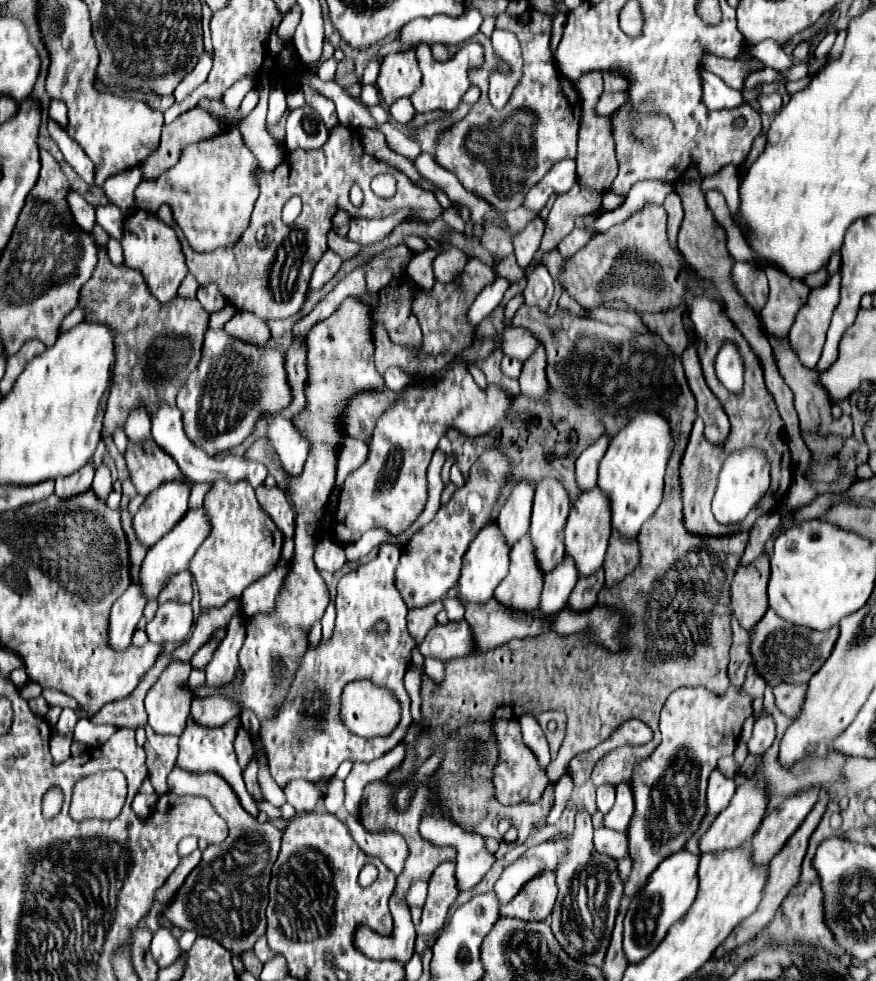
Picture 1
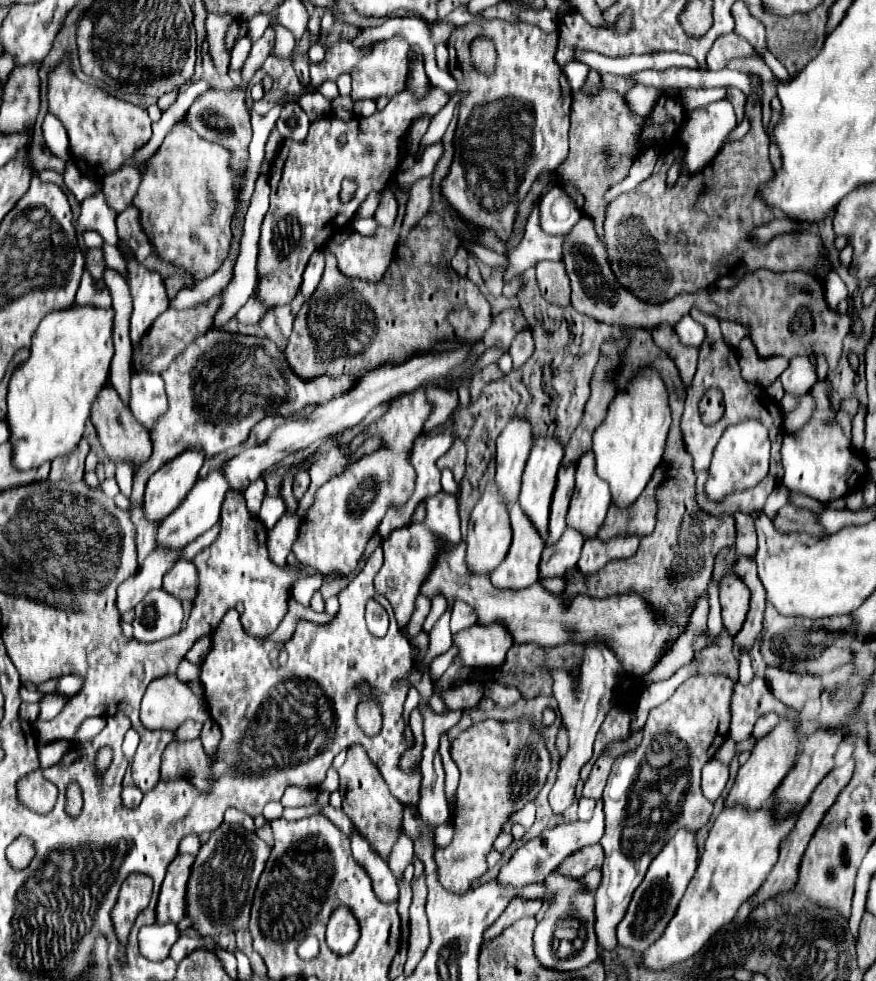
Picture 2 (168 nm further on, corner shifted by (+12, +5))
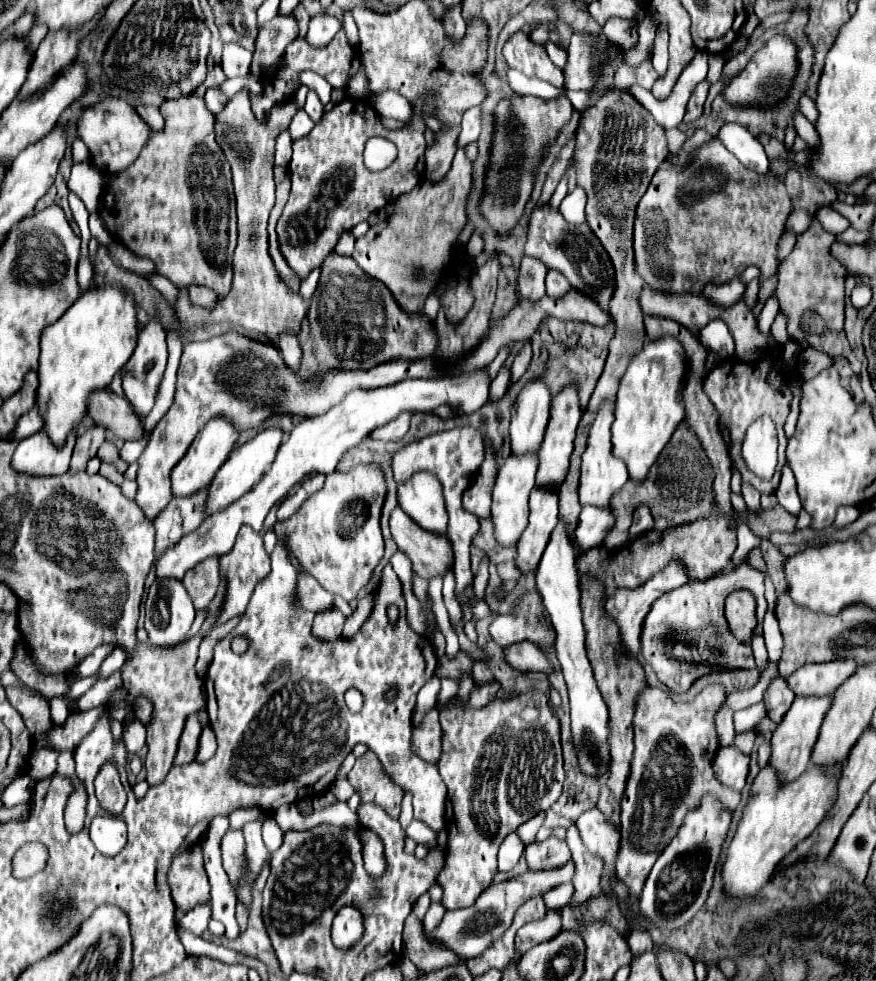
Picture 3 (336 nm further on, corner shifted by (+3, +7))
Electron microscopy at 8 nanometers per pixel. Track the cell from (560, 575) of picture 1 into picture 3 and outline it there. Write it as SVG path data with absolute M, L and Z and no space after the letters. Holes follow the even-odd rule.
M594 506L582 508L578 516L578 526L576 526L576 542L580 552L588 552L594 546L602 546L608 530L612 528L612 512L610 510L600 510Z

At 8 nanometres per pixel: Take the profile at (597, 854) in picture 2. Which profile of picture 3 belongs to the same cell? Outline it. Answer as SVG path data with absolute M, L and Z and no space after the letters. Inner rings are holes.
M570 860L568 864L560 866L560 868L554 868L554 870L540 870L540 872L524 872L520 876L514 876L506 882L500 882L500 884L490 884L480 896L478 896L478 902L474 906L468 906L468 908L460 908L460 910L452 910L452 912L446 912L444 914L444 920L440 922L440 928L436 928L434 934L430 934L430 938L434 942L442 942L446 944L454 954L456 952L464 952L464 956L472 958L472 956L478 956L480 952L484 952L484 948L490 944L490 940L496 940L500 938L512 924L512 918L514 918L514 912L520 904L524 904L524 900L530 900L558 884L564 884L564 882L572 882L576 874L576 864Z

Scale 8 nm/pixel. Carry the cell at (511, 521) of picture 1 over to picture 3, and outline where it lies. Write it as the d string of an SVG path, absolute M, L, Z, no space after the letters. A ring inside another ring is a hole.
M542 380L528 382L512 406L510 446L512 454L520 456L536 452L542 444L550 414L550 392Z

